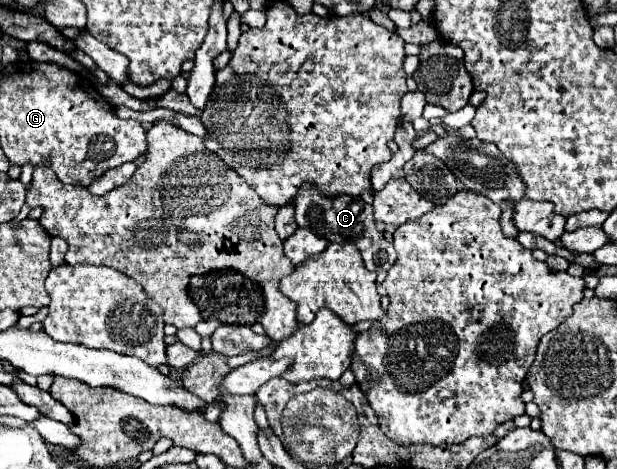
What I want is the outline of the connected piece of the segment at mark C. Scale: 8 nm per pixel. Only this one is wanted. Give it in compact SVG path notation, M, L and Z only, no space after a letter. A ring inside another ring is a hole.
M304 183L304 187L298 191L294 199L296 209L296 223L298 227L310 229L330 243L354 243L364 259L364 265L368 271L388 271L396 261L394 245L384 239L384 235L376 229L376 221L372 215L372 207L364 203L360 197L352 195L336 195L334 199L328 199L326 195L320 195L312 183Z

